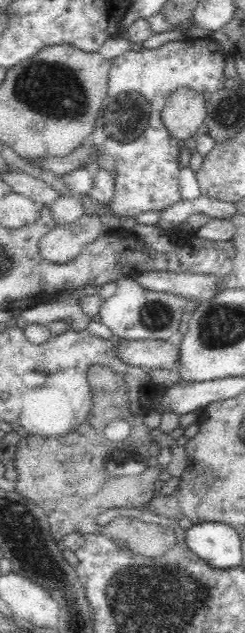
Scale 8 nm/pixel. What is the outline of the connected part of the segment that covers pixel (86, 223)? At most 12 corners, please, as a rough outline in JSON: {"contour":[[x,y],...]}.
{"contour":[[85,214],[41,238],[42,258],[66,264],[94,242],[102,219]]}

